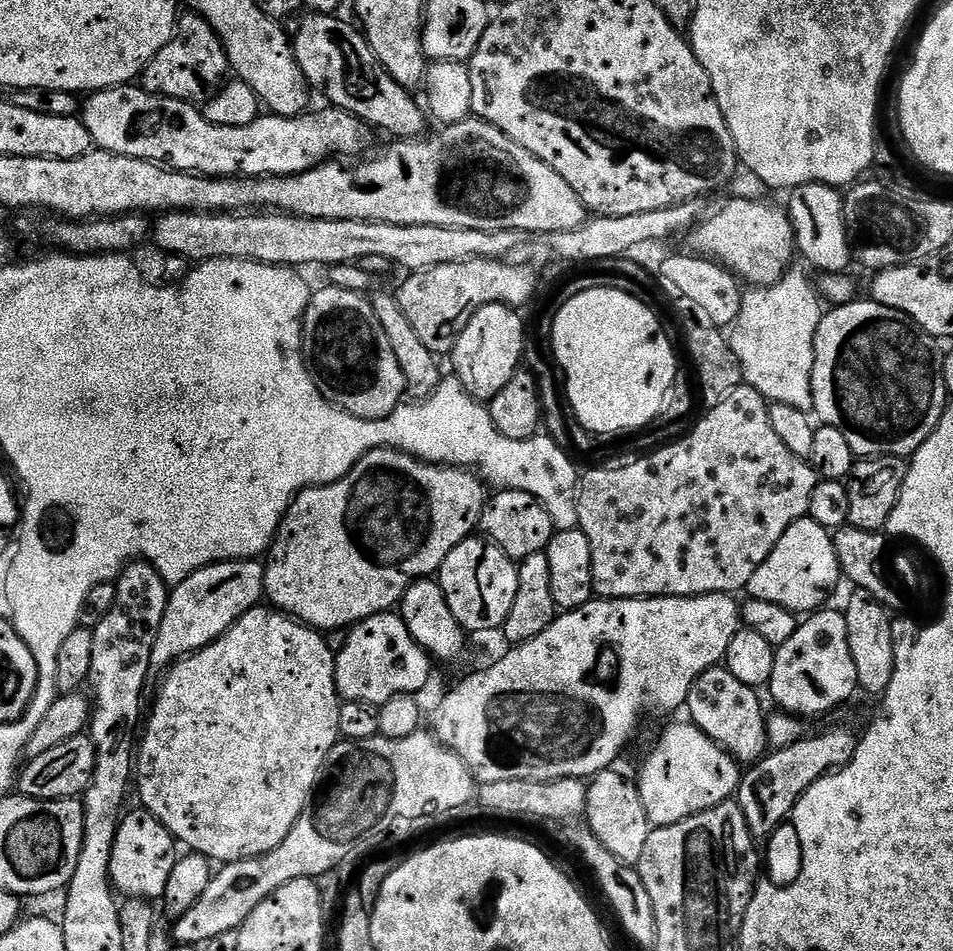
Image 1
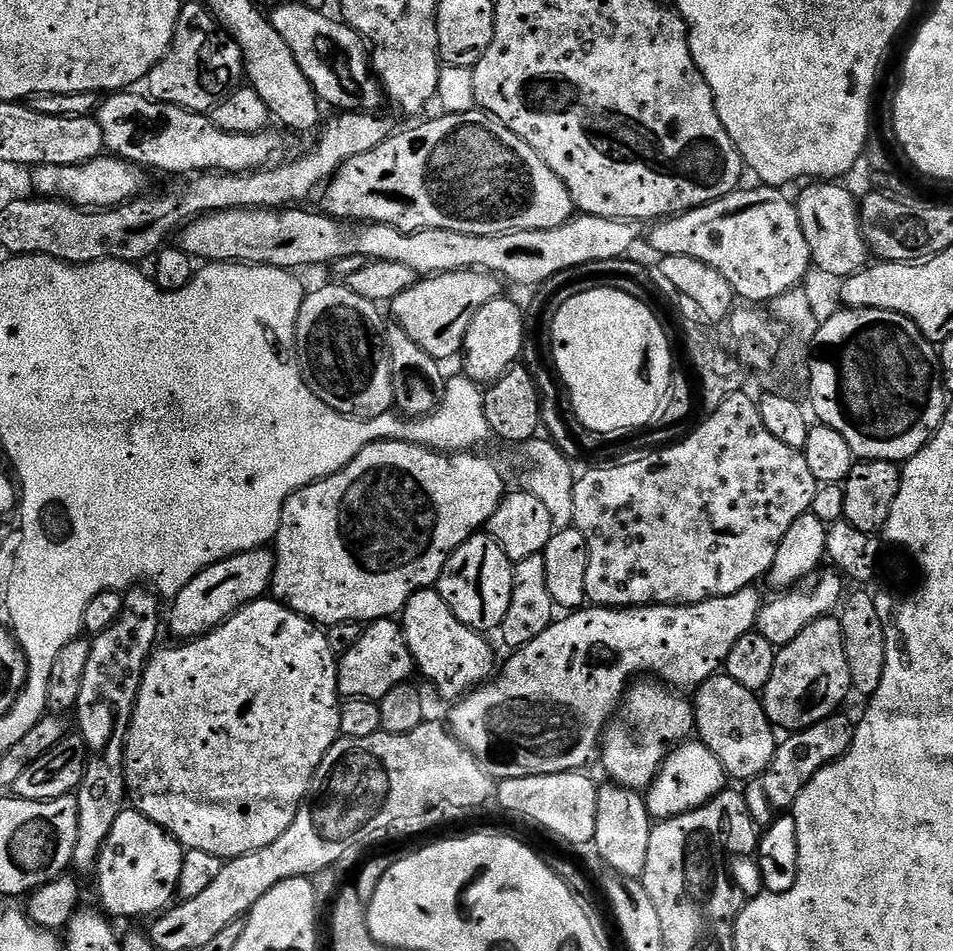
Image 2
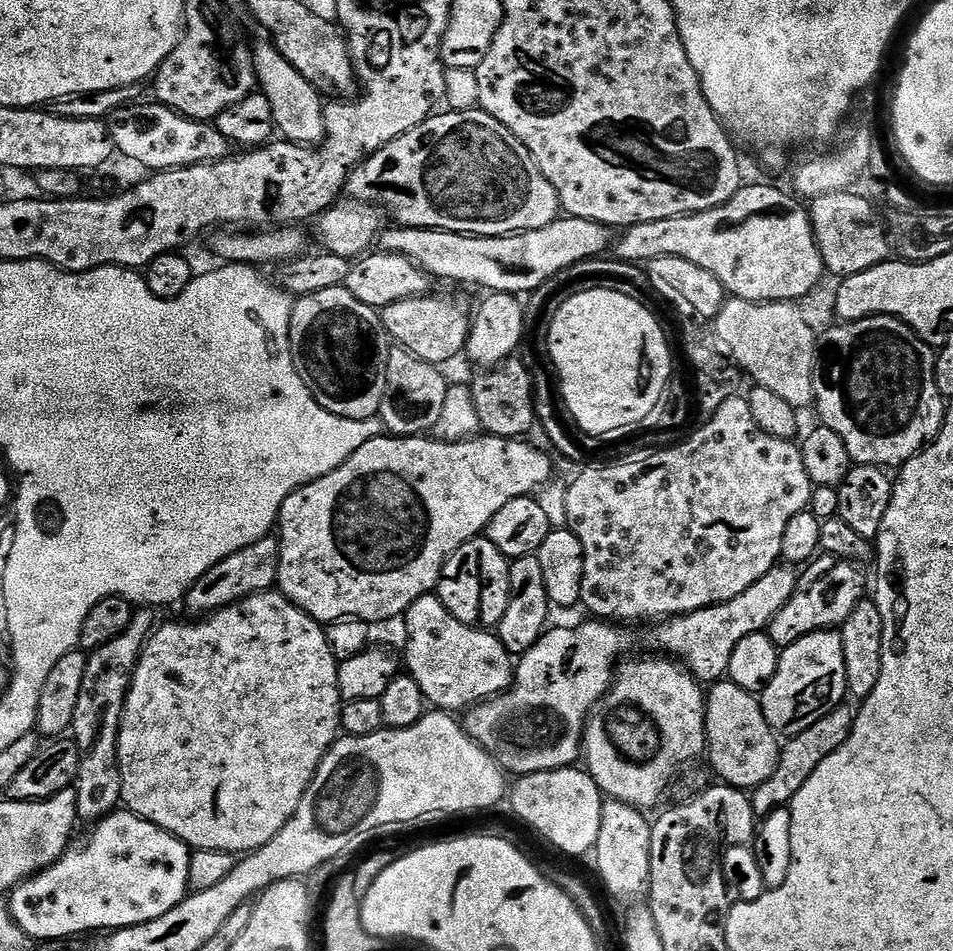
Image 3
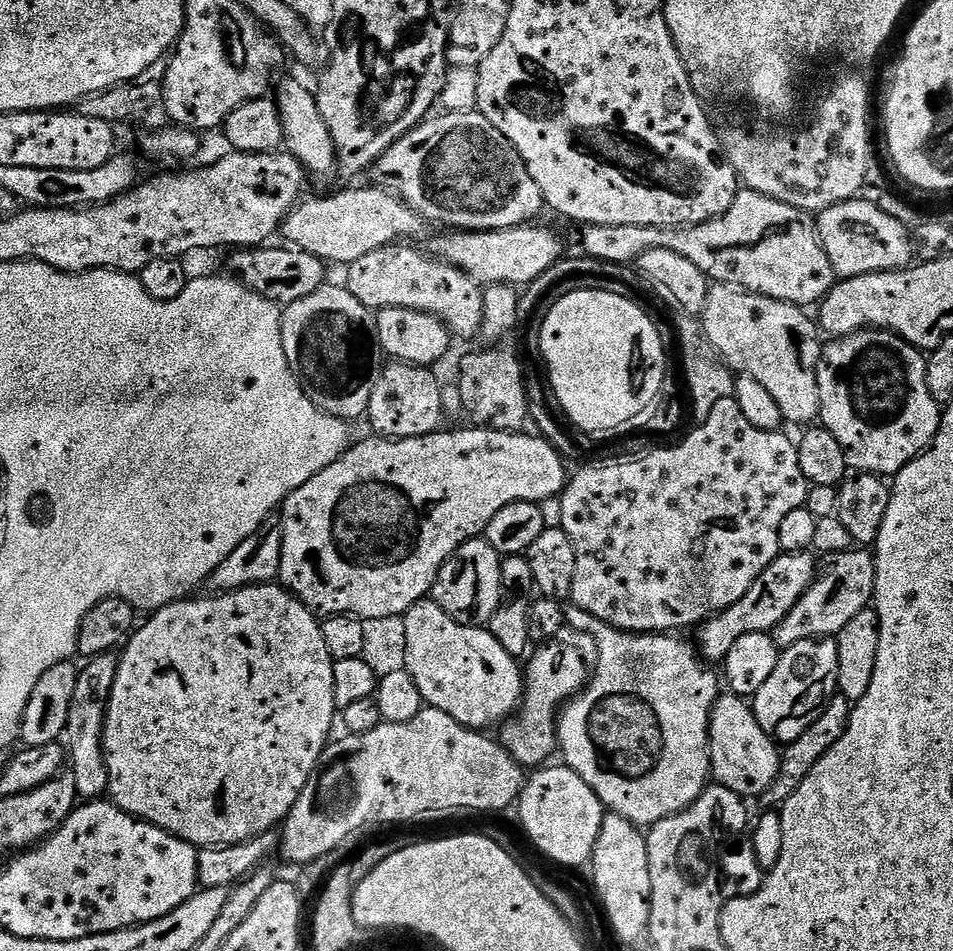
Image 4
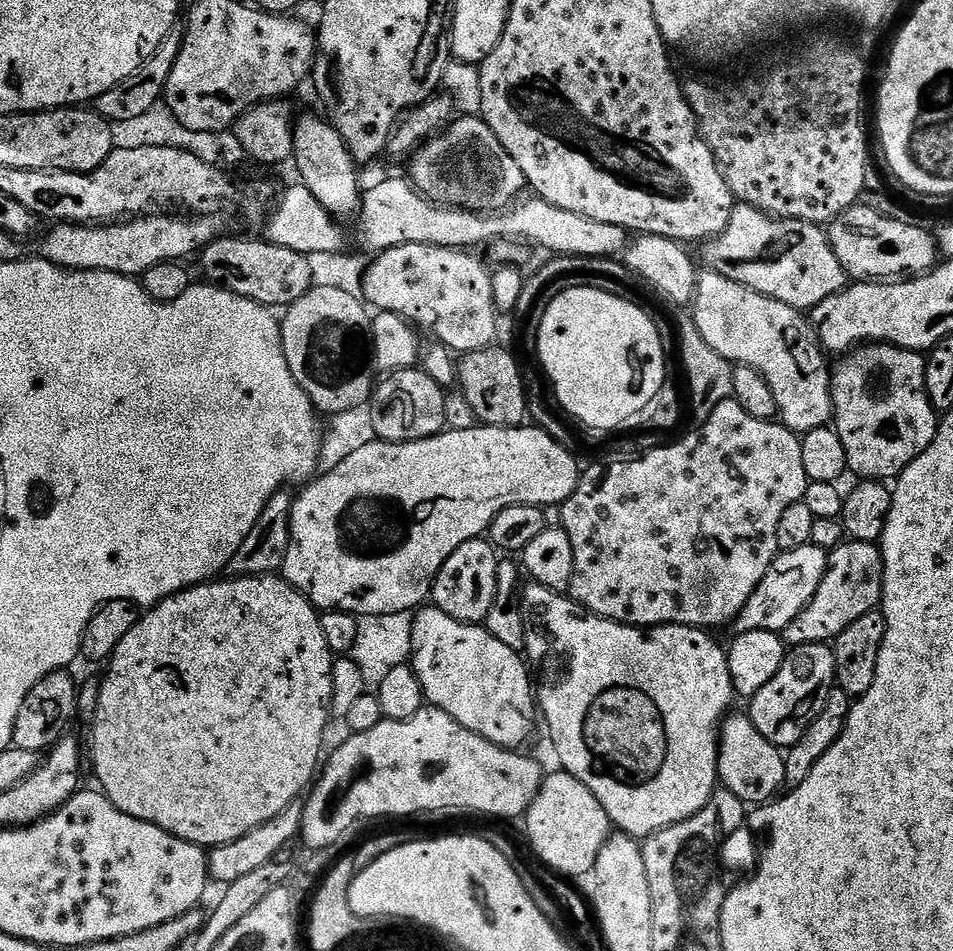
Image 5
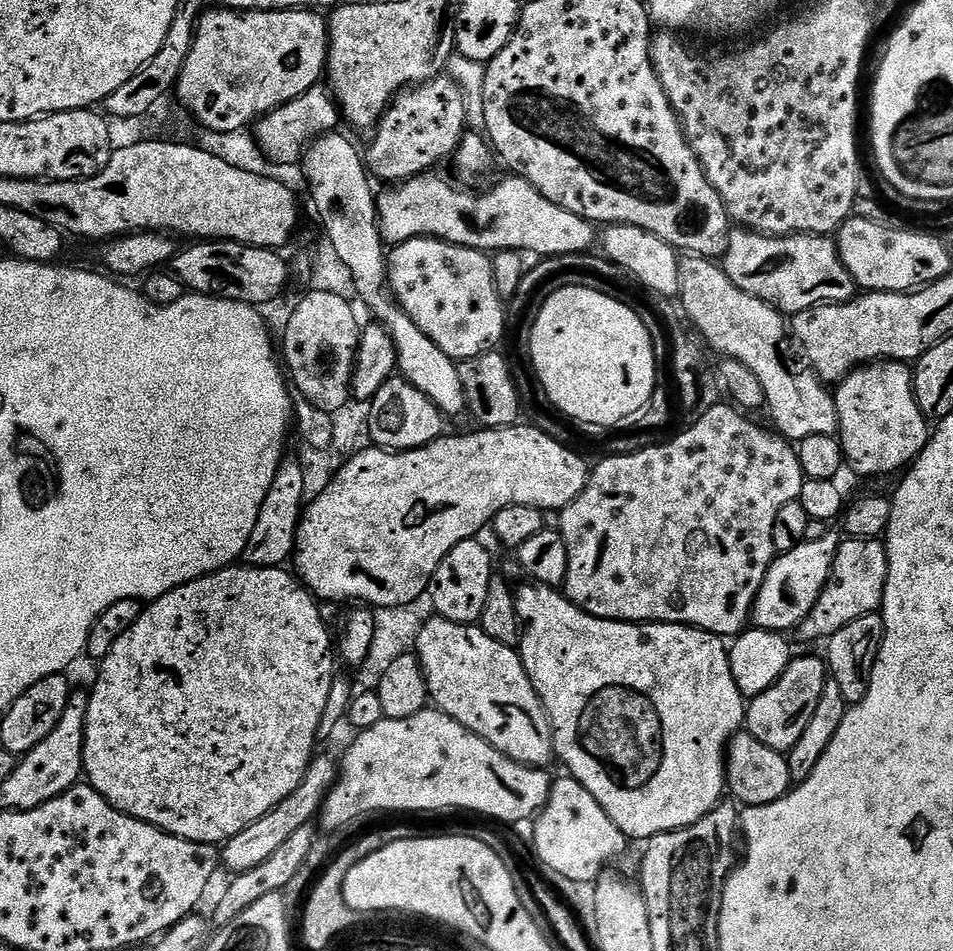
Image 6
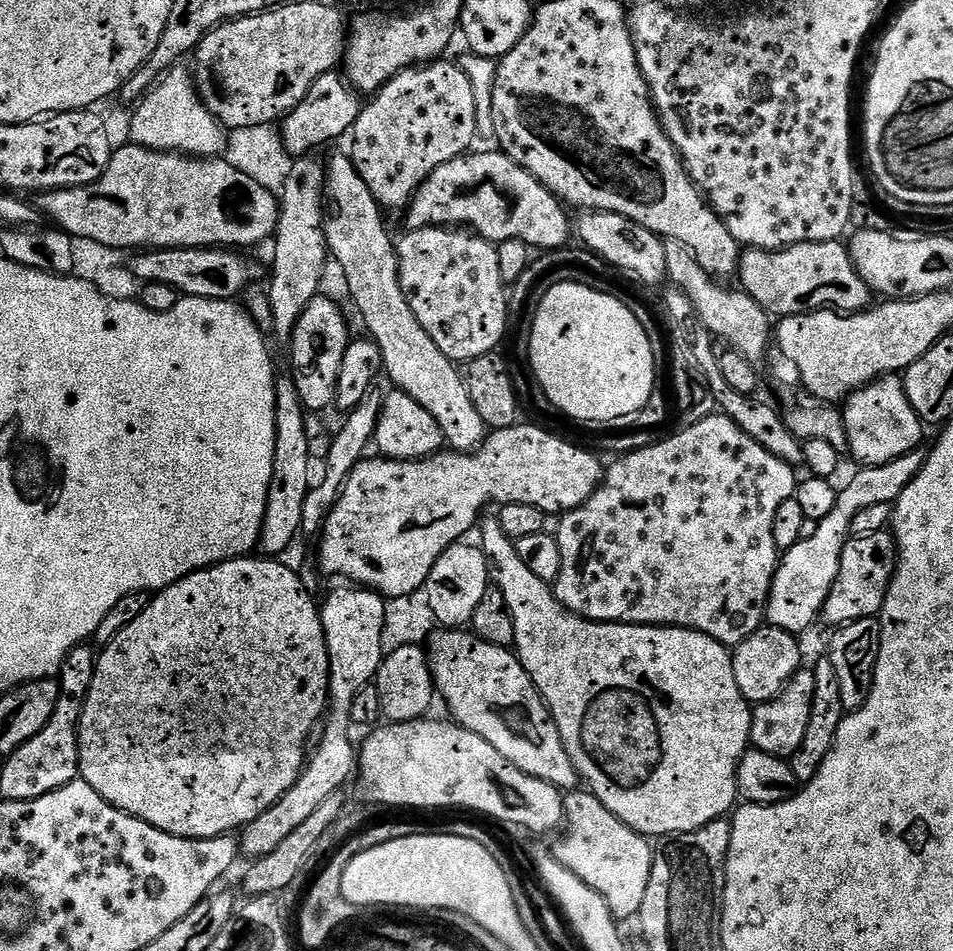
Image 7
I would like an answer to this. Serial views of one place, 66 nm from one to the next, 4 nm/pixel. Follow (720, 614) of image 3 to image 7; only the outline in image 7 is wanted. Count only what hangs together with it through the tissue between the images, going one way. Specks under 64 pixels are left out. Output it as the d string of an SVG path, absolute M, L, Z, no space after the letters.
M919 447L902 458L894 458L894 462L886 462L886 466L861 467L860 473L845 488L841 487L837 491L834 510L820 520L815 535L808 540L799 540L779 557L768 595L766 620L771 627L801 634L816 619L821 619L824 603L834 586L834 578L838 578L838 566L842 562L842 550L850 538L854 514L875 504L895 505L902 490L906 490L918 470L922 470L925 459L925 449Z

